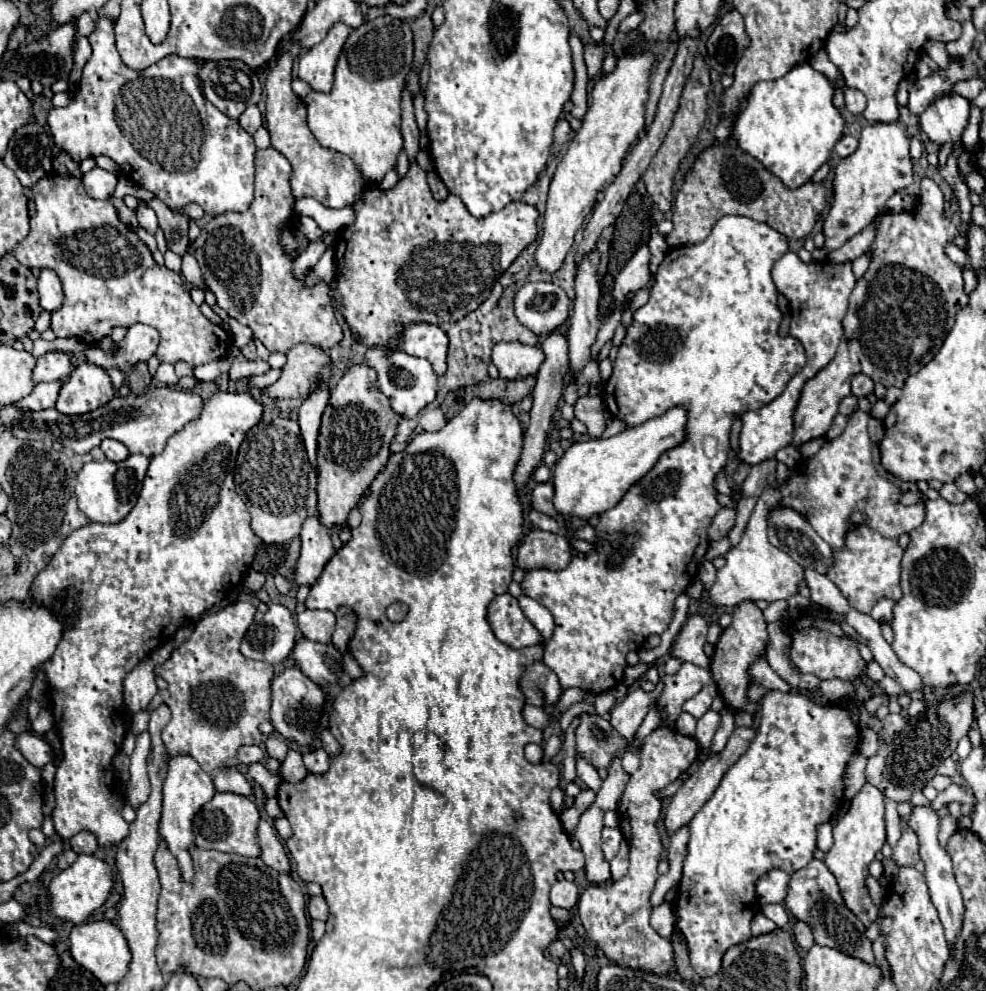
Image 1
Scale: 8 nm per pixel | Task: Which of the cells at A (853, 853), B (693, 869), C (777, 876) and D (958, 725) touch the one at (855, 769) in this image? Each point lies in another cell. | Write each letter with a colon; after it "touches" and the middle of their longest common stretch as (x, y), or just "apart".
A: touches (859, 790)
B: touches (844, 774)
C: apart
D: touches (864, 771)

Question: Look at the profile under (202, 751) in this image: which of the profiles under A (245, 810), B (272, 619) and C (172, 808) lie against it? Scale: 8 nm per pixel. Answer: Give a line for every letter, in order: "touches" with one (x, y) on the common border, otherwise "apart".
A: apart
B: touches (246, 656)
C: touches (194, 759)

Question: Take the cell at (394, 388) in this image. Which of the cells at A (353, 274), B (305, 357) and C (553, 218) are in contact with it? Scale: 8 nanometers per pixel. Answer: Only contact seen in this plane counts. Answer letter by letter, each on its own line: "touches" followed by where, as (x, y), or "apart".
A: touches (376, 346)
B: apart
C: apart

